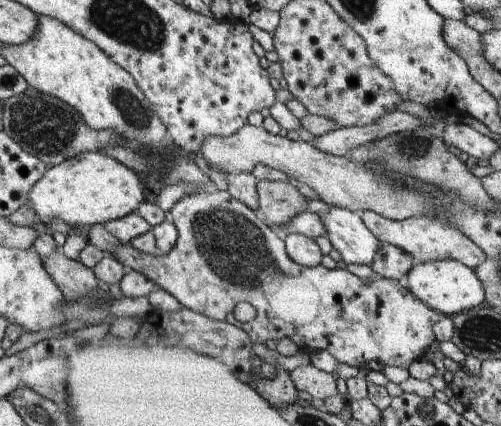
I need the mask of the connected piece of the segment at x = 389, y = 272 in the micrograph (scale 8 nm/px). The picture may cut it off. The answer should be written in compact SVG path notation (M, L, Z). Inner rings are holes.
M381 243L372 259L372 270L387 279L402 278L413 267L412 255L395 246Z

